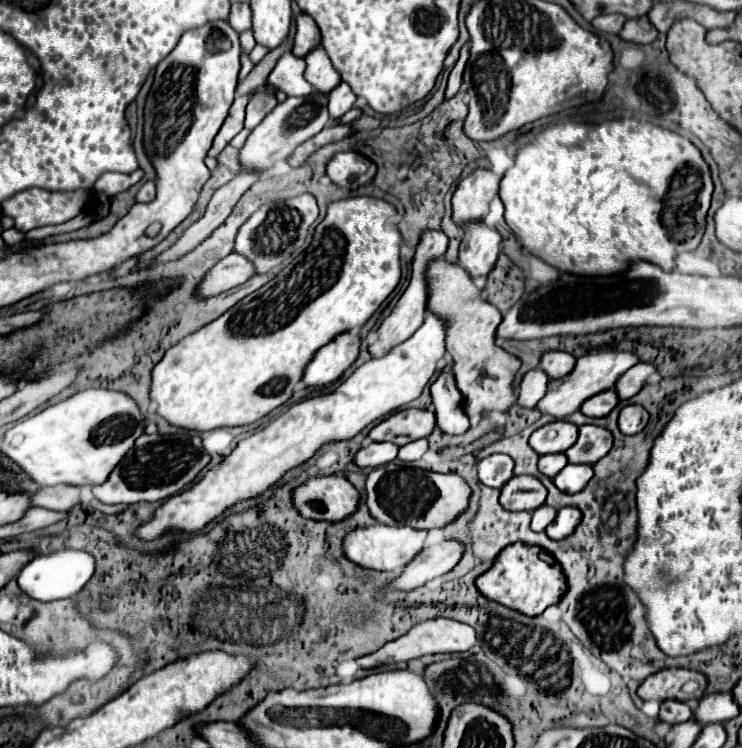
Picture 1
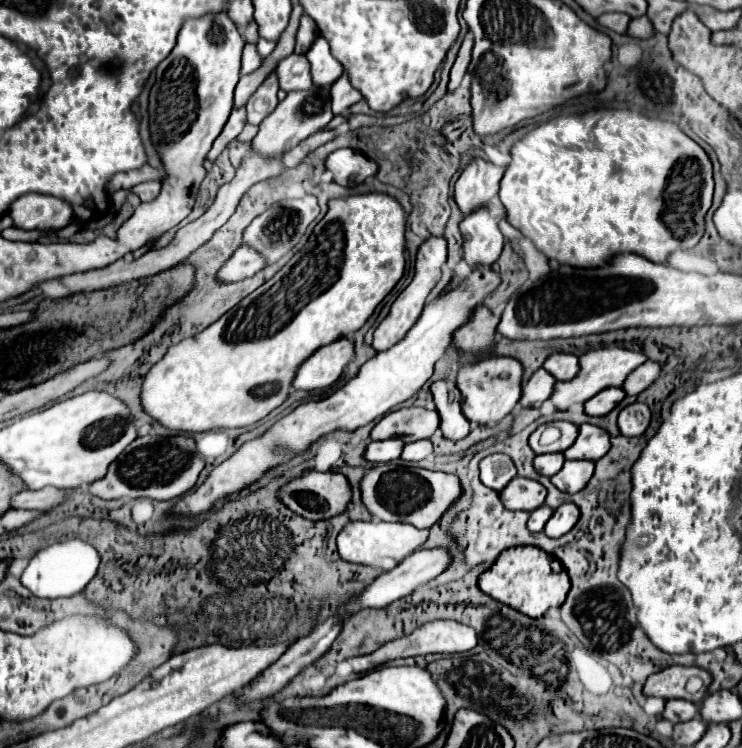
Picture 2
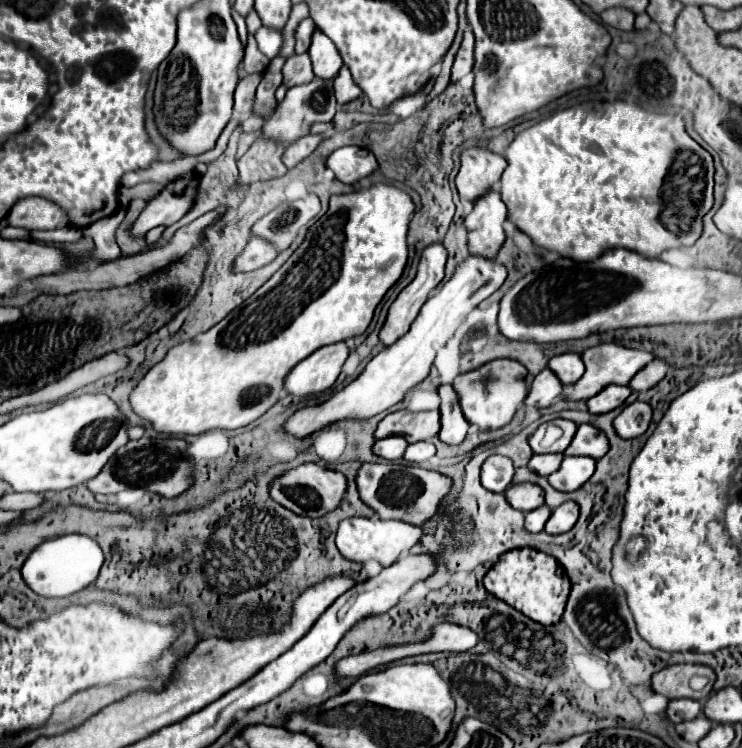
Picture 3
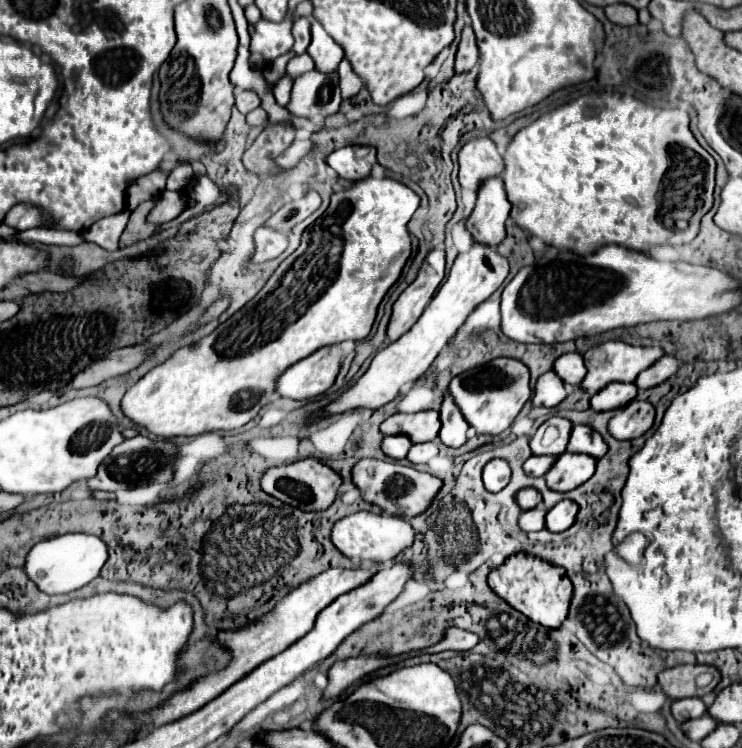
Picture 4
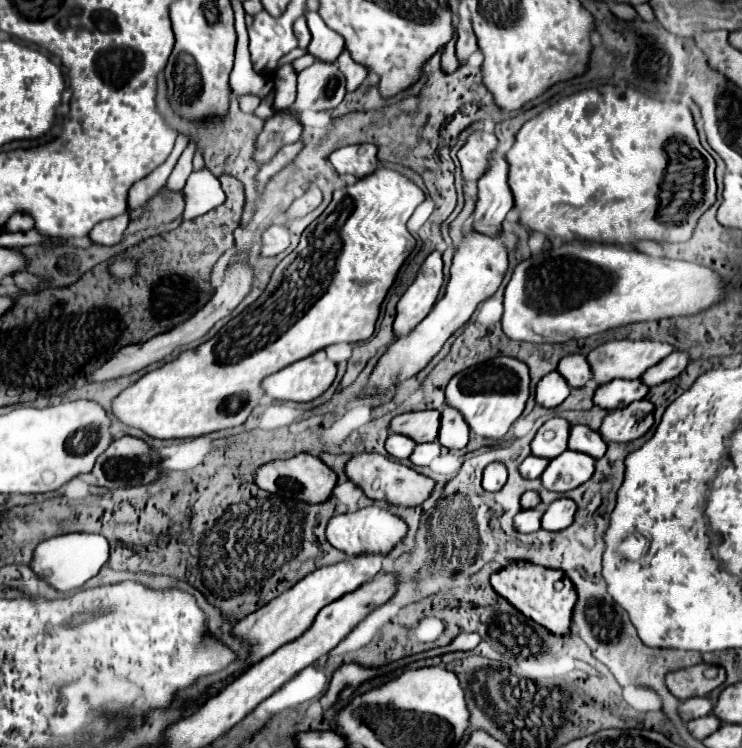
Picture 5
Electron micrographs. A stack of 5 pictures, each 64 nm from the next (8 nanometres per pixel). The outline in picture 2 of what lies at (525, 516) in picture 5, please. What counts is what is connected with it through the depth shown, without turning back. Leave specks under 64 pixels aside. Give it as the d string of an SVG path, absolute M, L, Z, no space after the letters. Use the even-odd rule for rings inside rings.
M540 506L540 508L536 508L534 512L530 512L528 528L530 528L532 532L542 532L544 526L546 526L546 522L550 520L552 514L554 514L554 510L548 508L548 506Z

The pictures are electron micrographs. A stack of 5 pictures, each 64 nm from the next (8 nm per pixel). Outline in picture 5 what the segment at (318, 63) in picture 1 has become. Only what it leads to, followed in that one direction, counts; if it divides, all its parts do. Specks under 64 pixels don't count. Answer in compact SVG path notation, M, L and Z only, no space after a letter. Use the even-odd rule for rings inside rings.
M308 12L306 20L308 20L308 28L312 32L312 42L308 46L308 52L316 60L336 62L336 58L344 50L344 40L324 24L324 20L318 16L318 12Z

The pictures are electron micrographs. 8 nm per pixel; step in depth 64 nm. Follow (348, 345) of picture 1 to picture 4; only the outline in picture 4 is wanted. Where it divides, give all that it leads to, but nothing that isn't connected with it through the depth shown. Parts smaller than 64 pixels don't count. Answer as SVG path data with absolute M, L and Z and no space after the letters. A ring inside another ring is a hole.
M324 346L290 366L276 382L276 392L292 400L308 400L324 394L340 372L340 360Z

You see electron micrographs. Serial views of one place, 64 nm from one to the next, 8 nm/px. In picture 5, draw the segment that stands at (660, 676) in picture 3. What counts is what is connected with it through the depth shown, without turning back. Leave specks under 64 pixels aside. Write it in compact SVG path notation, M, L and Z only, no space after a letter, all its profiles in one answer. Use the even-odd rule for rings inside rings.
M696 664L696 666L690 666L690 668L670 672L664 678L666 688L678 700L686 700L686 698L692 698L692 696L706 696L708 692L712 692L714 688L718 688L726 680L726 672L720 668L720 672L714 680L706 680L702 676L704 668L706 668L706 664Z

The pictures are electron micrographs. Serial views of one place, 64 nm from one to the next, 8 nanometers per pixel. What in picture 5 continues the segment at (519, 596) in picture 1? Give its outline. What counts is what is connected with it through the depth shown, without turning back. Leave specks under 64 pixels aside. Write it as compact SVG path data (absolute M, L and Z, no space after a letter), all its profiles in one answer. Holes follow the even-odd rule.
M510 562L502 570L490 576L492 588L506 598L514 608L518 608L526 618L540 622L552 634L568 634L572 622L572 608L576 604L574 584L562 570L552 570L544 566L536 566L532 562Z

